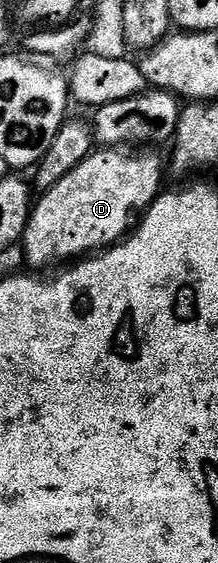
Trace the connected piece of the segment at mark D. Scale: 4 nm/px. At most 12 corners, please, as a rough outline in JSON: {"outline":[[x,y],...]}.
{"outline":[[94,151],[35,202],[36,269],[127,238],[160,196],[156,153]]}

